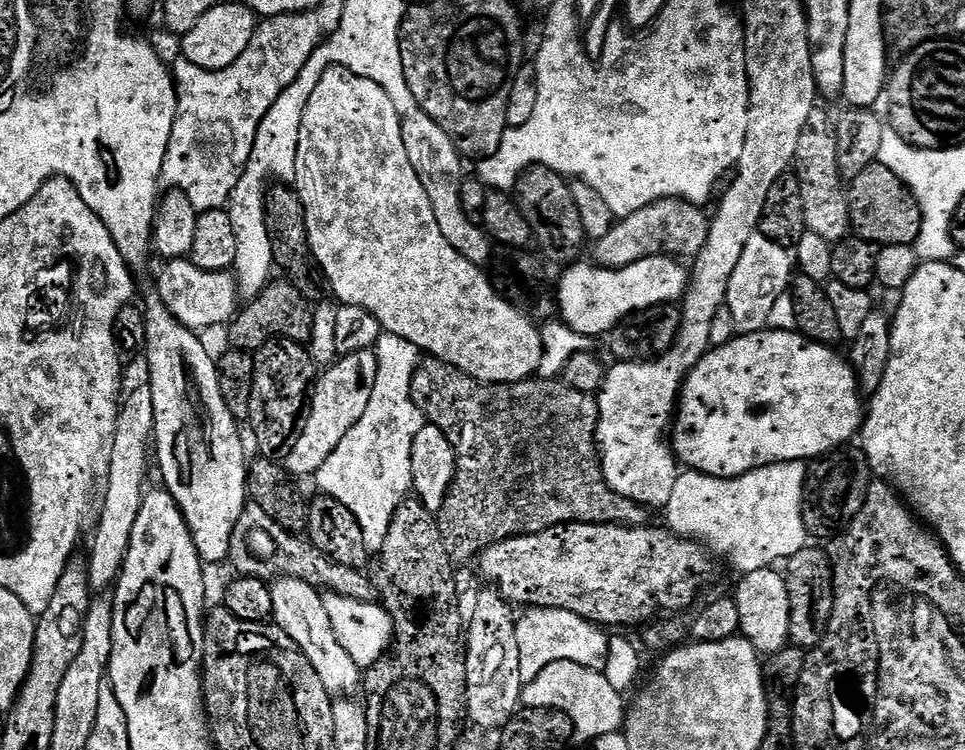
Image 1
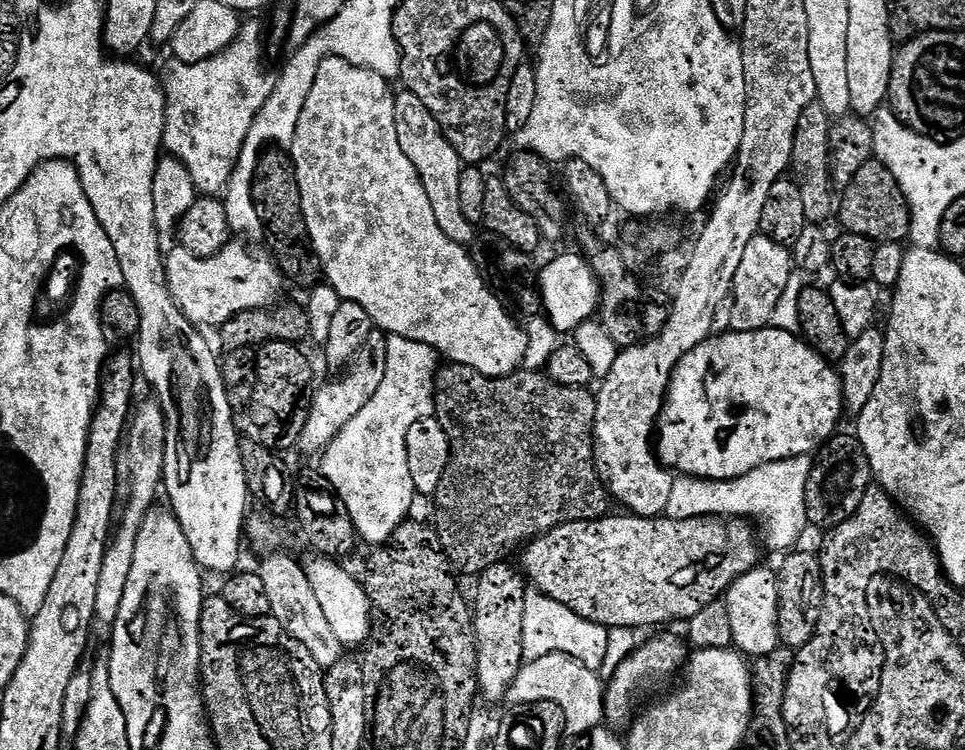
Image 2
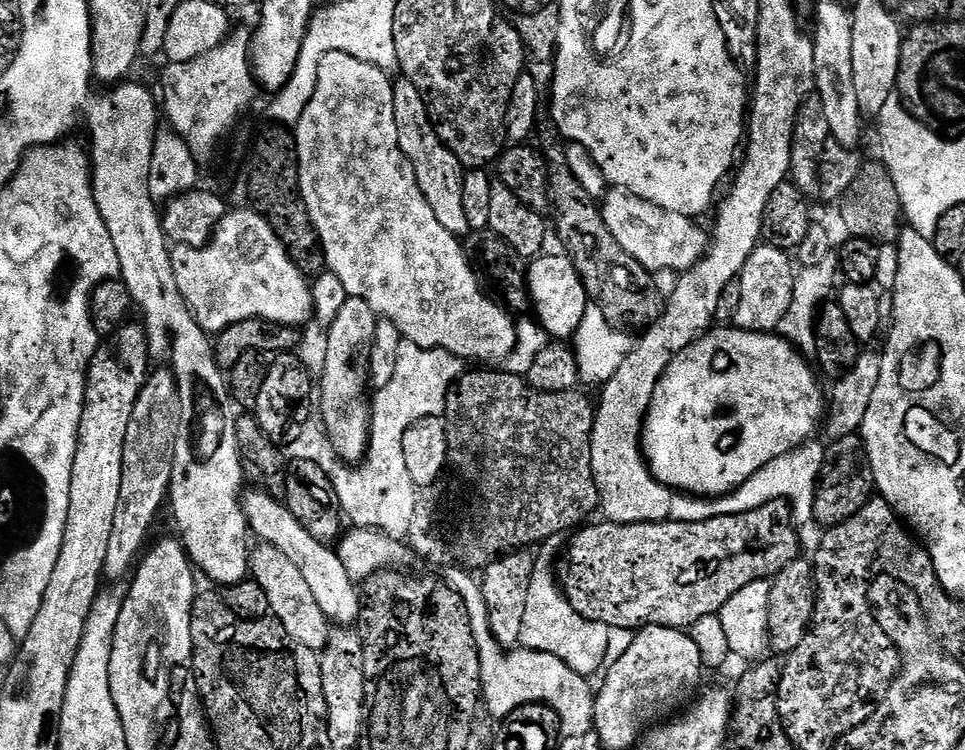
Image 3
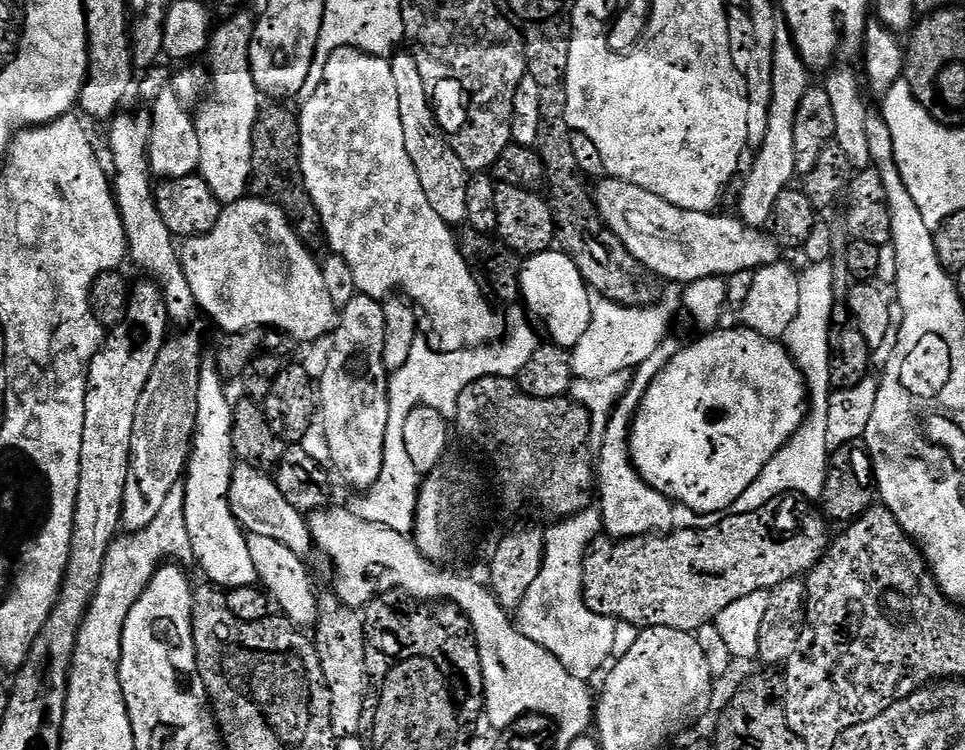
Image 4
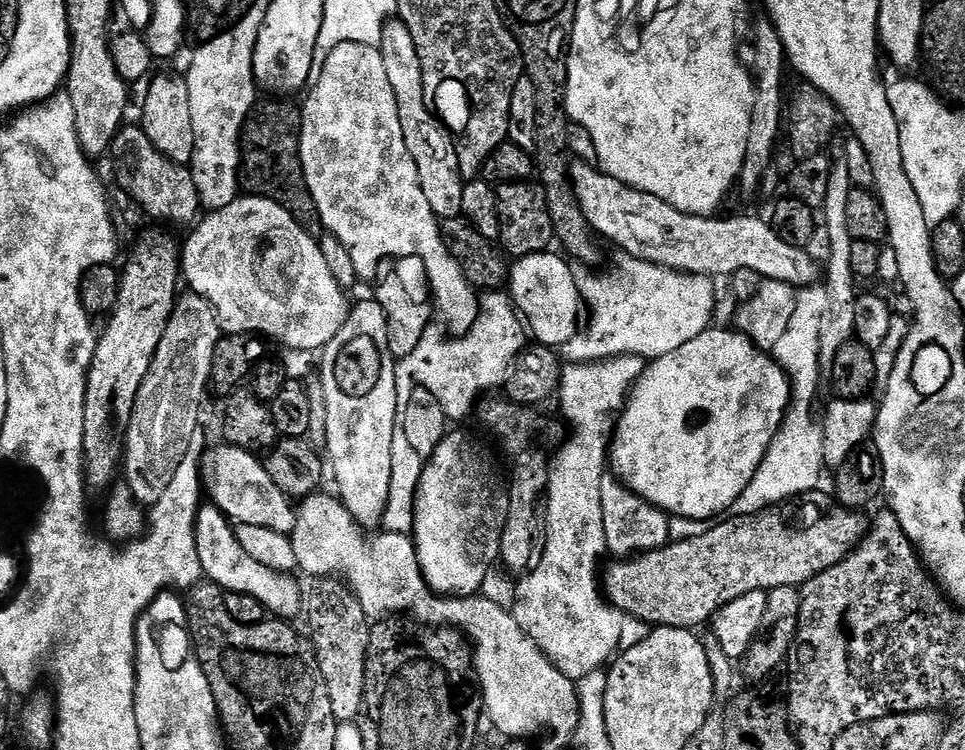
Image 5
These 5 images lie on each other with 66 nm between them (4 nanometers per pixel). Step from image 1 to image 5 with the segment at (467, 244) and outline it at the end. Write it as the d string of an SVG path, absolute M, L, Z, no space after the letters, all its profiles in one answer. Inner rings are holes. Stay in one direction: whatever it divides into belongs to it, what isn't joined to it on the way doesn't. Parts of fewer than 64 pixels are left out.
M399 18L389 19L382 30L382 38L378 47L382 54L382 62L386 62L386 75L390 77L390 86L394 86L394 98L398 102L398 118L402 118L402 134L406 138L406 146L418 166L418 178L422 186L422 194L426 194L426 202L430 202L432 213L436 217L460 216L462 190L466 180L465 177L460 175L456 142L452 133L440 123L435 111L430 107L428 97L424 94L424 79L422 78L422 66L418 58L418 50L410 30L404 25L403 20Z

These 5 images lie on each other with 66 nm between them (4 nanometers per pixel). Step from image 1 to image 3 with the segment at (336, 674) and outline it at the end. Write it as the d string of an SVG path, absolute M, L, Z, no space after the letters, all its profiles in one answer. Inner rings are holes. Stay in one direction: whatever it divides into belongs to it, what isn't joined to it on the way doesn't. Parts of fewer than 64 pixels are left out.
M260 542L250 552L250 576L258 582L258 586L262 586L262 590L266 590L266 598L272 607L271 615L279 620L286 634L317 654L323 652L328 645L330 621L322 614L322 606L318 606L318 601L310 591L306 578L302 578L298 566L294 566L294 562L290 562L282 550Z

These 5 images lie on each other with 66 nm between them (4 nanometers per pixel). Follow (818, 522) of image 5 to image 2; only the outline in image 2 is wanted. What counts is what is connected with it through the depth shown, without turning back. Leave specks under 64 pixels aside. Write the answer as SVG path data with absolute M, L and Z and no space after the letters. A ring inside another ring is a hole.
M609 514L603 516L600 520L579 520L558 526L553 532L546 532L543 536L536 537L523 549L524 568L523 575L527 583L532 584L537 593L541 596L548 596L554 602L574 610L582 618L590 622L600 624L606 629L615 630L615 628L652 628L655 624L672 624L675 620L689 622L695 615L712 603L719 601L738 578L751 571L761 563L760 548L756 545L756 536L747 528L744 522L725 522L720 518L697 518L694 520L669 520L667 518L649 518L647 516L634 516L631 514L620 514L624 516L615 516Z

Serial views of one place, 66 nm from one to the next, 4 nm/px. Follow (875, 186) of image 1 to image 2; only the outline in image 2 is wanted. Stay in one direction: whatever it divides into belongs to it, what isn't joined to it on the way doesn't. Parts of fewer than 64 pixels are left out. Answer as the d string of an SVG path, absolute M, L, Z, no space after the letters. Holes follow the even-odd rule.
M875 158L866 162L862 169L855 174L854 182L842 192L842 202L838 204L838 220L847 233L858 234L873 240L877 244L902 244L910 236L911 214L908 200L902 194L897 179L884 163Z

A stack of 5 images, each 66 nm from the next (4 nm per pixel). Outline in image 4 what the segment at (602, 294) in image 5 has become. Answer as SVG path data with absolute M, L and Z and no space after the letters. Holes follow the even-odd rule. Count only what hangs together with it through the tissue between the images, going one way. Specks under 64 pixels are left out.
M593 295L590 300L590 315L586 334L582 334L582 338L575 341L570 352L573 377L584 380L604 378L614 372L635 370L646 358L650 358L650 354L654 354L654 350L669 339L671 332L668 331L672 328L672 319L675 318L676 311L679 308L681 311L682 308L681 297L679 300L676 296L667 296L665 295L659 302L651 303L645 307L624 307L614 301L607 300L604 296Z

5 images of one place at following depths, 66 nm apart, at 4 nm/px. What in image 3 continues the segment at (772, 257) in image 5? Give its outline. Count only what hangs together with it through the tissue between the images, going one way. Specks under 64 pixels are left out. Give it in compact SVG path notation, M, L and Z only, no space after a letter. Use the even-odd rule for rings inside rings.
M611 187L600 204L603 220L610 228L610 232L616 238L618 244L653 274L660 274L664 270L674 270L679 274L688 271L696 265L710 246L710 236L696 224L695 219L686 215L678 214L676 211L668 211L664 207L654 206L637 196L630 195L624 188Z

